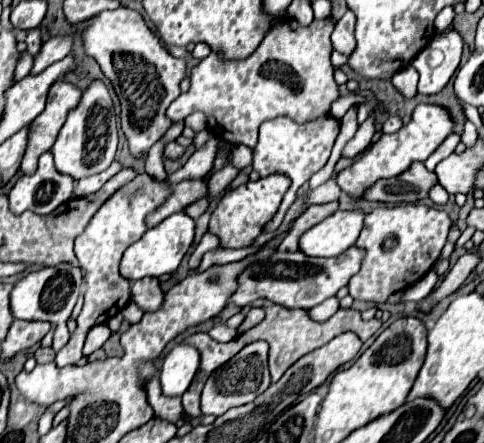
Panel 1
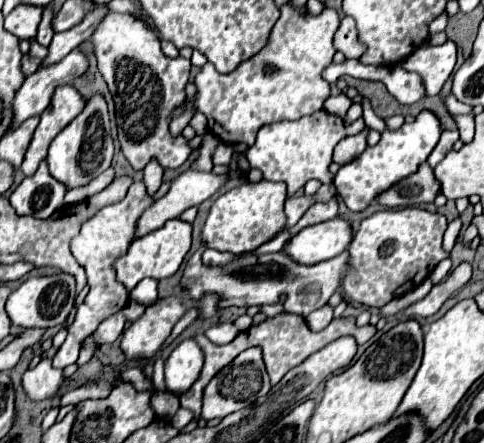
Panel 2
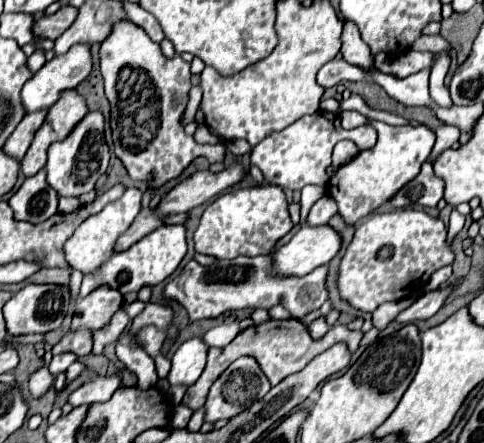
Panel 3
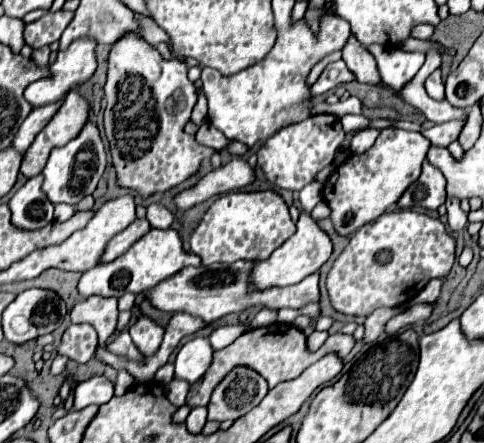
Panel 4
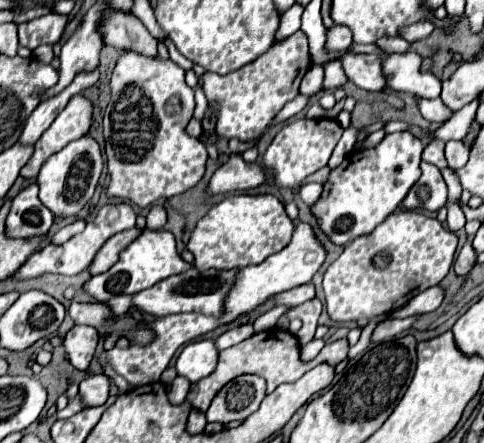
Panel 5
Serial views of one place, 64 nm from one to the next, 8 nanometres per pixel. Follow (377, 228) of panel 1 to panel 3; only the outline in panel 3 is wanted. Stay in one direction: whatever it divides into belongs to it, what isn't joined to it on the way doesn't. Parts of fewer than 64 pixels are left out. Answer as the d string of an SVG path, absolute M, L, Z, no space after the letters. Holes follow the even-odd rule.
M412 208L376 212L356 228L354 240L346 248L340 262L338 290L354 308L374 312L384 302L418 294L432 272L452 260L454 252L446 246L446 224L442 218Z

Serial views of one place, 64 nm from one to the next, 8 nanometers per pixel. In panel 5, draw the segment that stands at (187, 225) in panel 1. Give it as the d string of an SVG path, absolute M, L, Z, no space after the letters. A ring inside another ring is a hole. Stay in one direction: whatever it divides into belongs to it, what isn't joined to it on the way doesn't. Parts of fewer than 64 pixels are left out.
M144 230L118 258L118 262L102 272L102 274L96 274L96 276L90 276L90 280L84 284L84 290L100 300L100 302L108 302L112 296L116 294L138 294L142 292L144 288L150 288L154 286L156 282L168 278L168 276L174 276L174 274L180 274L188 270L188 262L178 254L176 250L176 238L172 232L168 230Z

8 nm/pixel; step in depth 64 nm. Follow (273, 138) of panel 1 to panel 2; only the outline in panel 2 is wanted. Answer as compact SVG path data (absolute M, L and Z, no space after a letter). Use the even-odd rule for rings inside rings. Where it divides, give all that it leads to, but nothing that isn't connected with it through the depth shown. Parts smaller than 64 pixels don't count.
M320 110L312 116L304 116L296 122L282 120L274 124L266 124L260 128L252 148L248 148L246 156L252 168L260 170L266 180L282 180L288 184L288 198L294 196L308 180L316 178L324 184L330 182L330 158L334 146L344 138L360 132L365 123L362 117L356 120L352 126L344 126L342 118L328 114L326 110Z

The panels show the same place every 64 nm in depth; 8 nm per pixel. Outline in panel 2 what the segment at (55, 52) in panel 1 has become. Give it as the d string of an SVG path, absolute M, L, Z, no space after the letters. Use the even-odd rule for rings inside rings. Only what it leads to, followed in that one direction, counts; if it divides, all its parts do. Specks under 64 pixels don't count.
M98 6L74 28L66 30L66 32L58 32L54 34L54 40L48 46L48 56L42 60L40 66L48 66L48 64L56 64L58 60L62 60L70 50L74 50L76 46L80 46L84 40L88 40L92 36L92 28L96 28L96 24L108 14L106 6Z

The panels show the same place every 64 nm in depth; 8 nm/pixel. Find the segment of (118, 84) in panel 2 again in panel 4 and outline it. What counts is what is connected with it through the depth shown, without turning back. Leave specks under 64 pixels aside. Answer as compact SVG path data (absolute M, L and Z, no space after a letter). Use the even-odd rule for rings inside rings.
M128 32L110 46L108 80L104 86L108 102L104 130L110 140L112 164L118 172L120 186L132 188L144 198L166 192L194 174L203 159L216 153L184 132L184 124L190 120L197 102L196 91L188 80L186 62L178 58L164 60L138 32Z

